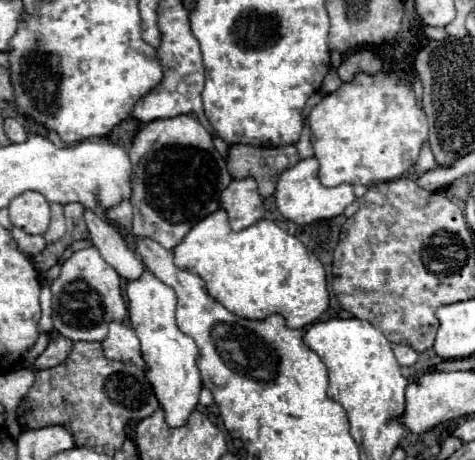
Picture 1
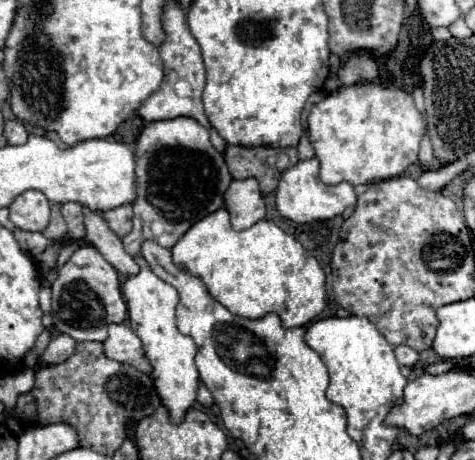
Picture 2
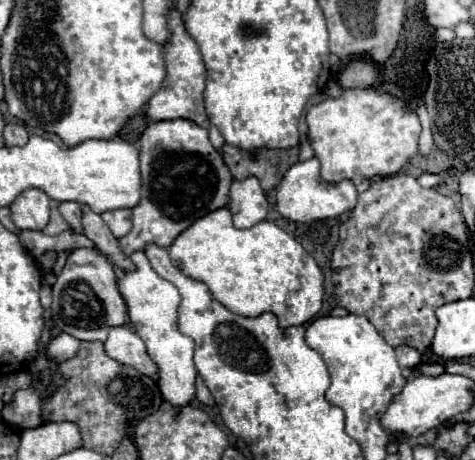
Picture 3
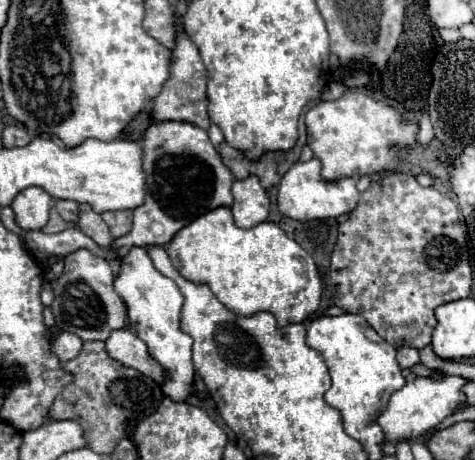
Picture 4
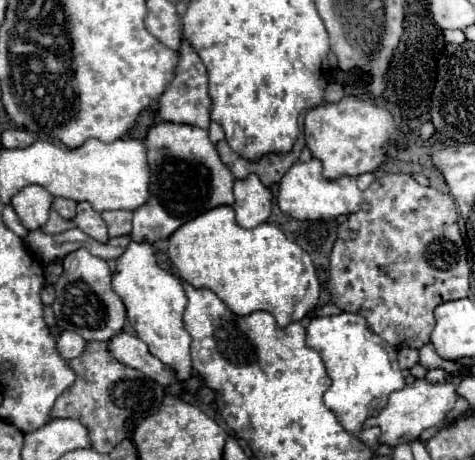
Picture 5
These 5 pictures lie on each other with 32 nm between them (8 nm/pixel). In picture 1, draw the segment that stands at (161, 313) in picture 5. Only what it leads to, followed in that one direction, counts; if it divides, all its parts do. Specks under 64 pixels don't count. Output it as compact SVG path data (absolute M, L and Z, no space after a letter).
M144 270L140 278L126 282L126 296L128 296L128 316L130 326L134 328L136 336L140 336L144 360L148 360L148 380L156 388L156 398L166 412L166 420L172 428L186 424L190 412L198 404L198 394L202 388L200 370L196 366L198 348L196 342L182 334L176 326L174 310L176 310L176 292L160 282L150 270Z

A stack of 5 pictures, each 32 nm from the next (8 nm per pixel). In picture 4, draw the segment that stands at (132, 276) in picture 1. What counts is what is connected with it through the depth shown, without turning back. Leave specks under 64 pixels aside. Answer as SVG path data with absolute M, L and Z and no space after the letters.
M88 204L78 206L78 228L86 236L90 236L94 242L98 242L102 248L112 246L112 236L110 236L110 230L108 230L106 222Z

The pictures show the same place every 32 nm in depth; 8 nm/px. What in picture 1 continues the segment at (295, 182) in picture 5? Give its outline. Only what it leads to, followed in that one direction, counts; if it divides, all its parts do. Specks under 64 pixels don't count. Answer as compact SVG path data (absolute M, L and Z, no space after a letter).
M316 158L300 160L296 166L284 170L280 174L274 198L276 198L276 206L280 214L296 224L310 224L316 220L328 220L328 218L340 216L344 208L356 200L350 184L340 184L336 188L322 186L322 182L318 180L318 160Z

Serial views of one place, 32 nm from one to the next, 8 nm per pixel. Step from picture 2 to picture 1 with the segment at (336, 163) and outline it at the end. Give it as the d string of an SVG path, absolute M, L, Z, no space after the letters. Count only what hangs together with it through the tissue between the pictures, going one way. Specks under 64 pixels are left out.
M378 72L376 76L358 74L352 82L342 84L336 92L324 96L308 116L310 140L320 162L320 182L324 186L336 184L376 184L402 178L410 166L416 164L418 152L428 140L428 122L424 110L416 106L412 84L398 72Z

